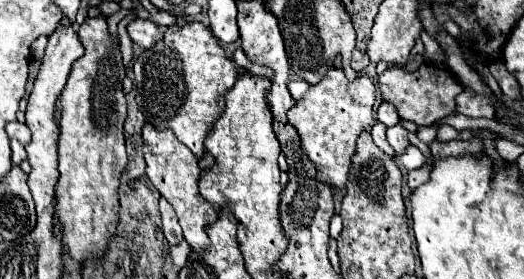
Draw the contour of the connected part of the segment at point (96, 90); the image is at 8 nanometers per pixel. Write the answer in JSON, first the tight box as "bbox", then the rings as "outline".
{"bbox":[57,17,127,263],"outline":[[[87,17],[79,25],[79,41],[85,47],[81,59],[73,63],[65,89],[61,91],[61,131],[59,131],[59,181],[57,193],[57,235],[69,249],[73,259],[81,263],[89,257],[105,253],[107,241],[115,233],[119,221],[119,177],[127,165],[123,121],[127,117],[127,103],[121,91],[125,69],[121,63],[119,43],[115,43],[107,29],[107,17]]]}

